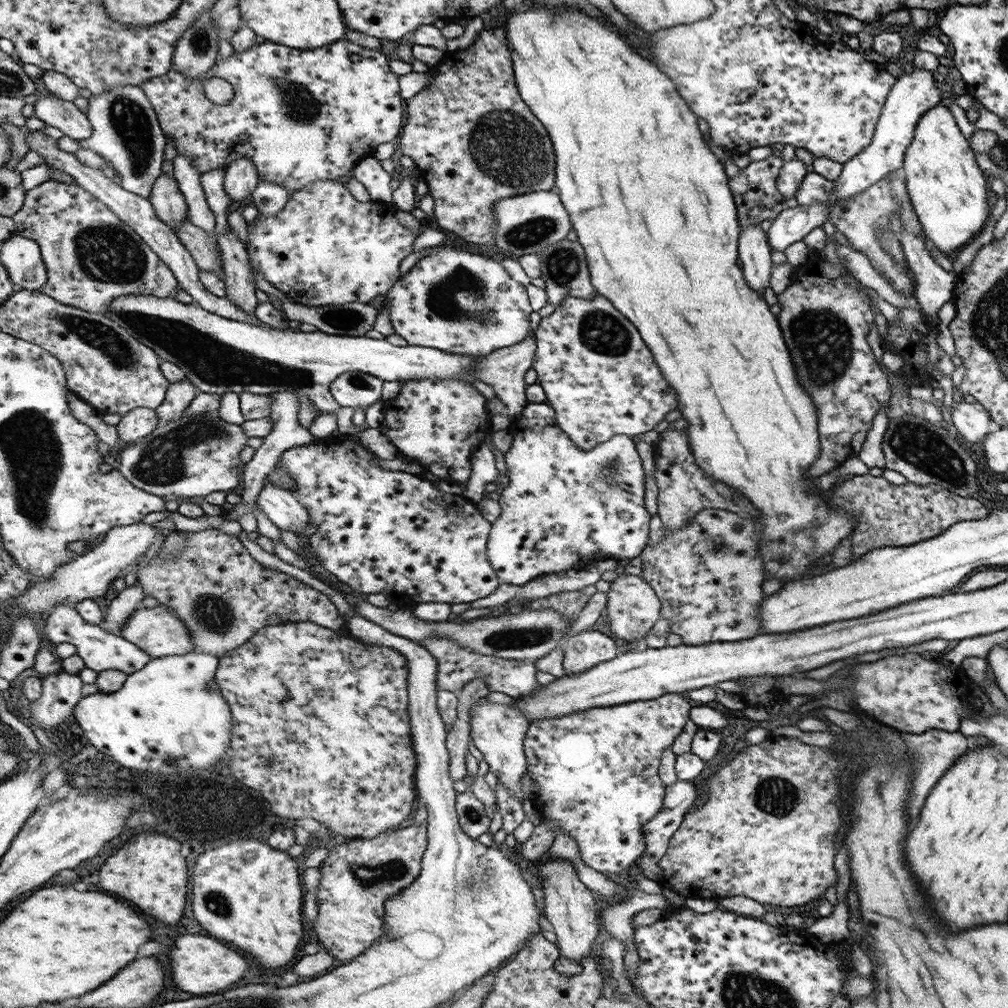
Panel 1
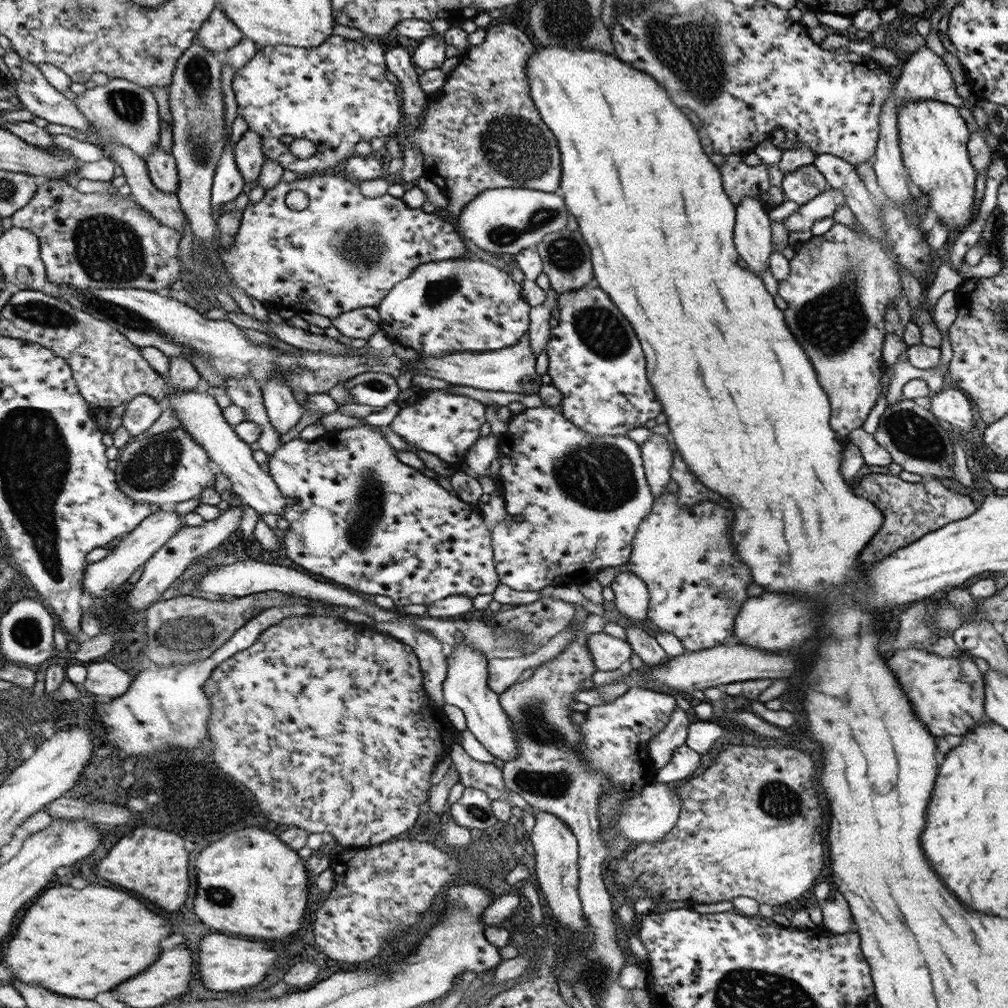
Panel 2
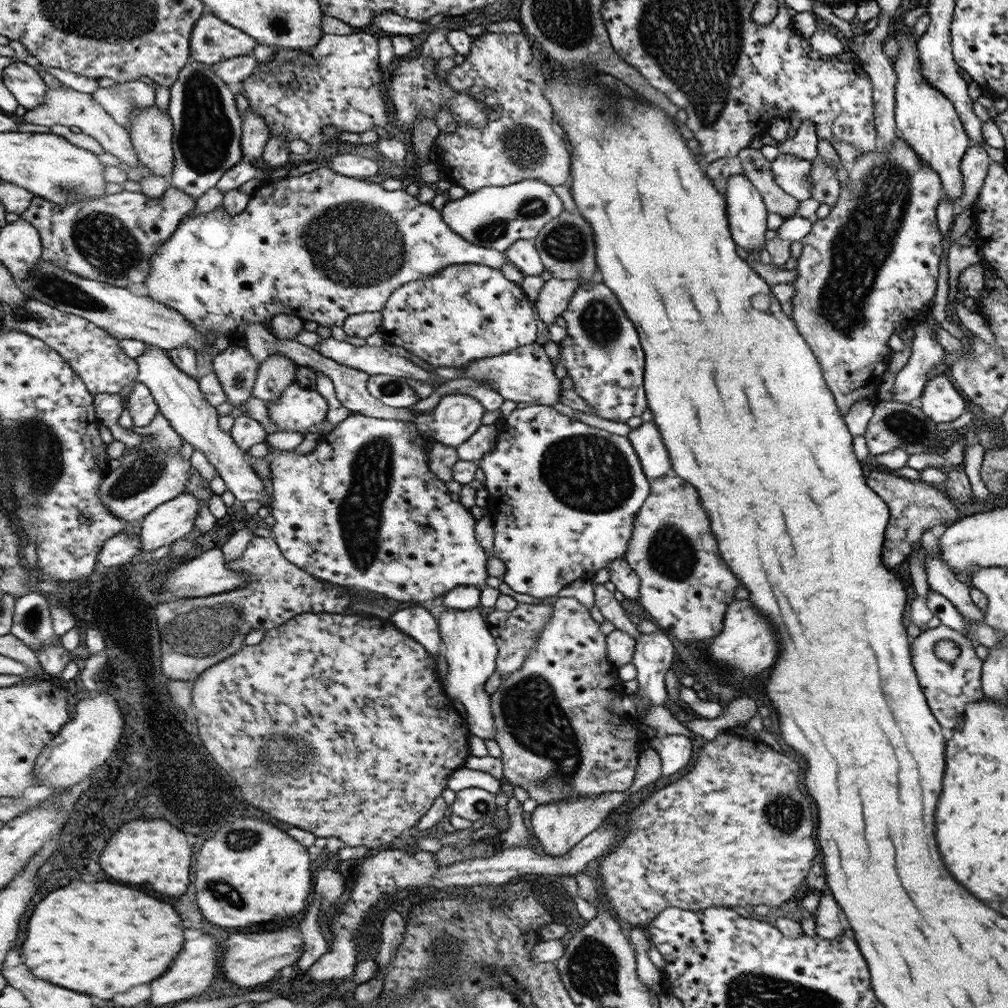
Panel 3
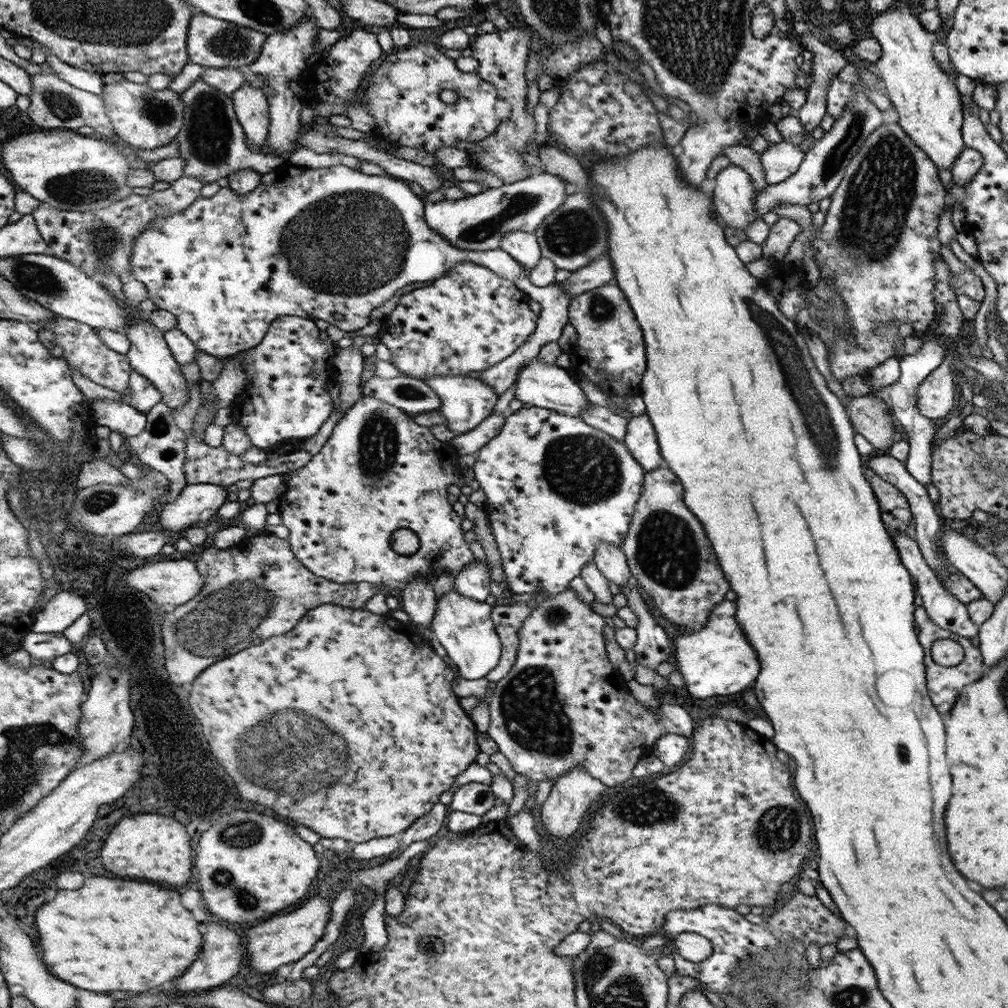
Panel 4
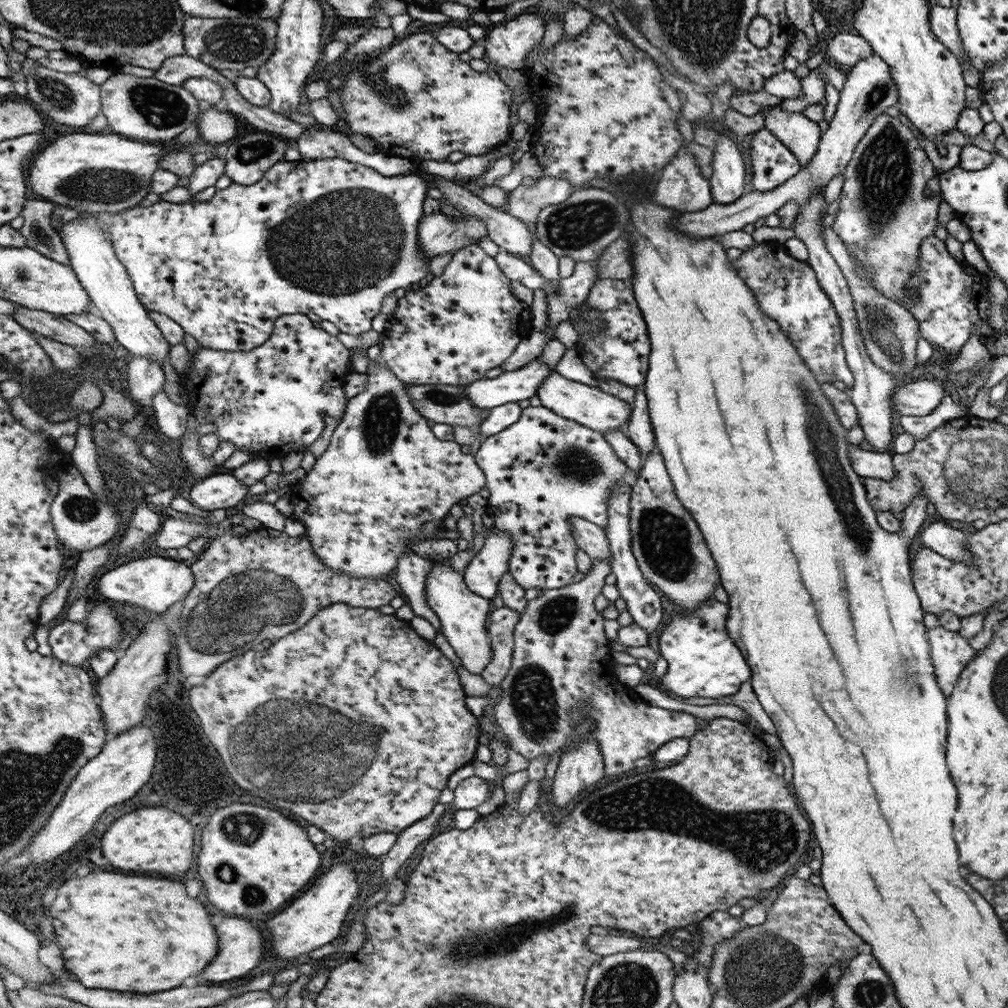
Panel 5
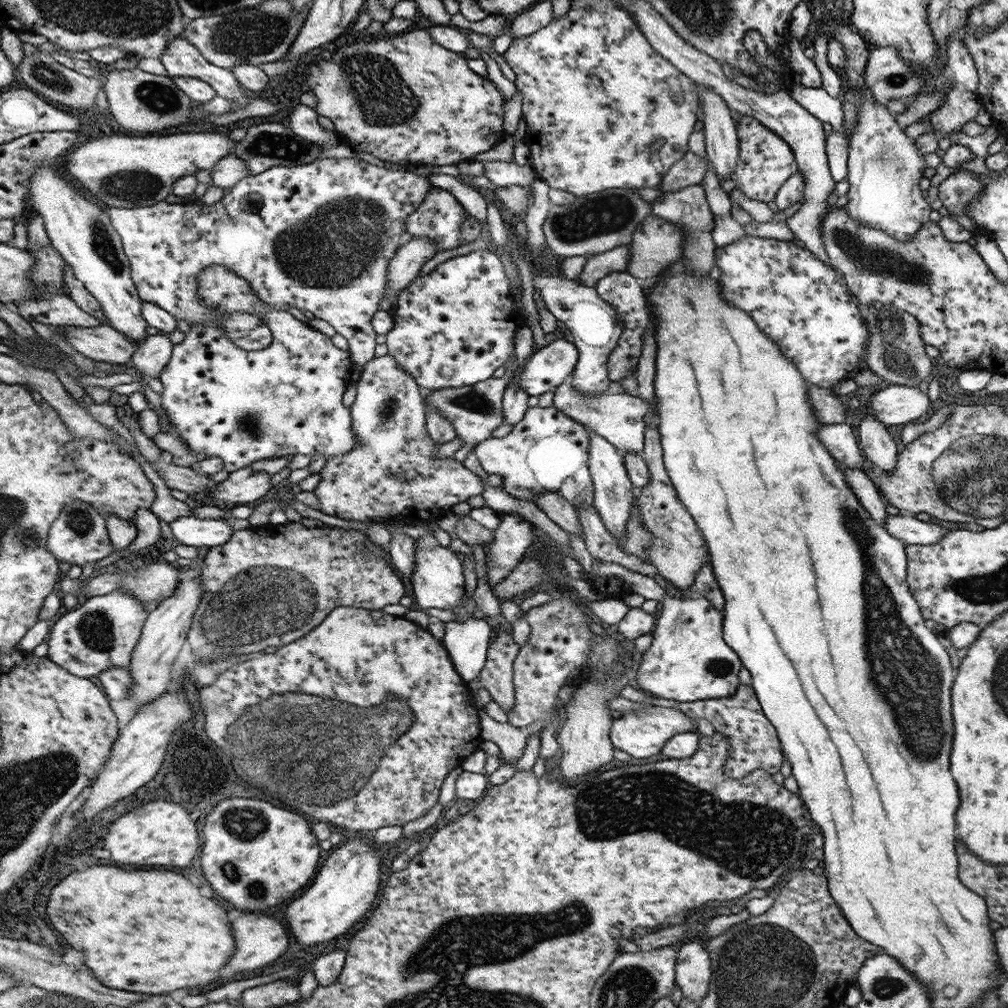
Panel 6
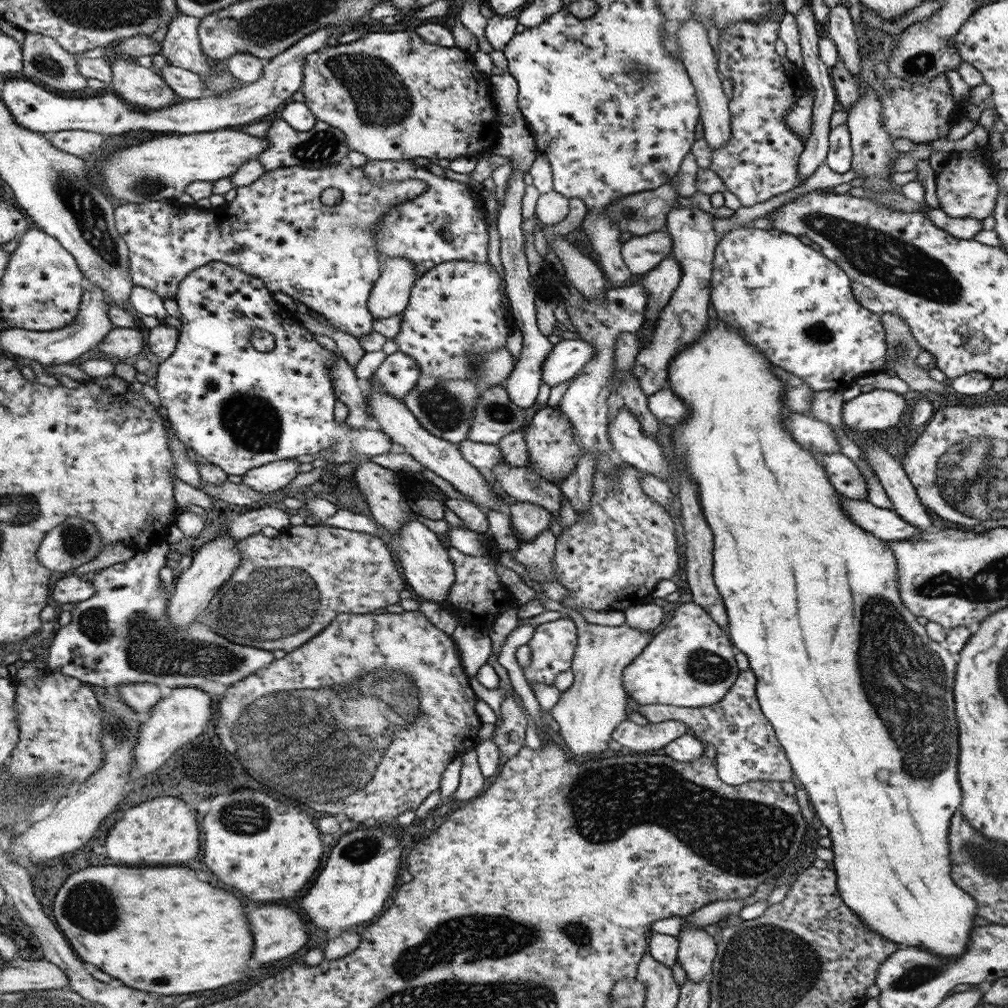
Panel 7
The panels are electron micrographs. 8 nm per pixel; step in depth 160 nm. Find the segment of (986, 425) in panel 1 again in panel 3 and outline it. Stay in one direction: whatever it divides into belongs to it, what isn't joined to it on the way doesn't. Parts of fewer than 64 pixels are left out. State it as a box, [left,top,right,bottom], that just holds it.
[920,374,966,423]

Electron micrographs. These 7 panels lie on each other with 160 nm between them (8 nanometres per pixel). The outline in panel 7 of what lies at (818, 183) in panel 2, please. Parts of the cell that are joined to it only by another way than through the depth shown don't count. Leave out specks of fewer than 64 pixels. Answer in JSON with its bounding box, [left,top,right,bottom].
[709,4,809,207]

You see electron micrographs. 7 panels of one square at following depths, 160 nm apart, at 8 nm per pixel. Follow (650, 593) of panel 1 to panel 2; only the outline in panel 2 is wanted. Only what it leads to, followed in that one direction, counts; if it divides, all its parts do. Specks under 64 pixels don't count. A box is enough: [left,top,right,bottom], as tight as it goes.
[610,571,650,622]

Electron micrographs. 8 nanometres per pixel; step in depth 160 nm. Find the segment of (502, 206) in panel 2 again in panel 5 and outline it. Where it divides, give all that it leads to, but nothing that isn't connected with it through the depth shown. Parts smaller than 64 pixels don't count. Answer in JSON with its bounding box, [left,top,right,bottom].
[418,176,576,260]

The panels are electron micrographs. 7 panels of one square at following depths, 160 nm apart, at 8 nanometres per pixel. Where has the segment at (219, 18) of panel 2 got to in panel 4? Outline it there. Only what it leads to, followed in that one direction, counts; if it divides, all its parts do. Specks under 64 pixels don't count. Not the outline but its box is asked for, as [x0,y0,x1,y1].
[187,13,267,68]

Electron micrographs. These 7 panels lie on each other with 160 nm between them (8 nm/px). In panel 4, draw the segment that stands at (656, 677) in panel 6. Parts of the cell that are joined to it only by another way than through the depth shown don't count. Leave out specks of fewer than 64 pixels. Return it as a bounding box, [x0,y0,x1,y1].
[672,599,760,698]

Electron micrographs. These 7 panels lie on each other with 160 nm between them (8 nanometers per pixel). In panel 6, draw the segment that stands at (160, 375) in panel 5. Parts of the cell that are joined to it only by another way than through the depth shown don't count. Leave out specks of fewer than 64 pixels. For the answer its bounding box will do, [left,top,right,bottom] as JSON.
[132,332,173,378]

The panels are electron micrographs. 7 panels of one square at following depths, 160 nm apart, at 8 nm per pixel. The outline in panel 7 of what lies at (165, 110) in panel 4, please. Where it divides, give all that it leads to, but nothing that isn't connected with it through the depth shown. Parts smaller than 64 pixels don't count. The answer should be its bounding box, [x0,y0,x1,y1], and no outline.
[109,57,178,111]

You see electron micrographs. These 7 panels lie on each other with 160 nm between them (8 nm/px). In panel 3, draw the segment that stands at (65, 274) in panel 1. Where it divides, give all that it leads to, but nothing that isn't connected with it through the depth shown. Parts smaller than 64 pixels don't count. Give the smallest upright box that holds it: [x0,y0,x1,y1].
[20,185,196,288]

